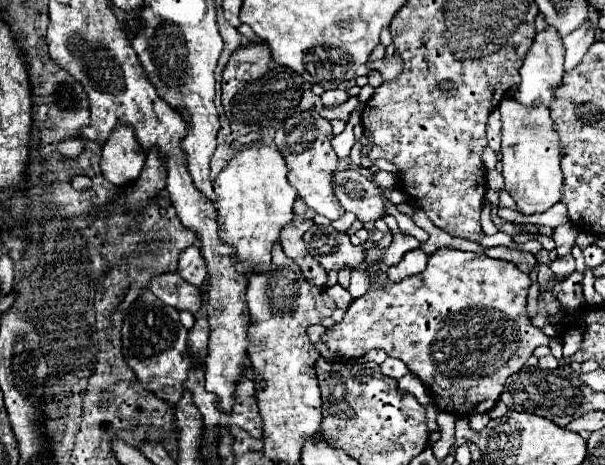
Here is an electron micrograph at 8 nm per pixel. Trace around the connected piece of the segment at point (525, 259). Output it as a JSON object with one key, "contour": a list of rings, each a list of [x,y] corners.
{"contour":[[[507,246],[487,248],[485,254],[495,254],[495,258],[513,262],[513,264],[515,264],[519,270],[523,270],[523,272],[529,272],[529,268],[537,264],[537,260],[535,260],[535,256],[533,256],[531,252],[523,252],[523,250],[515,250],[515,248],[507,248]]]}

